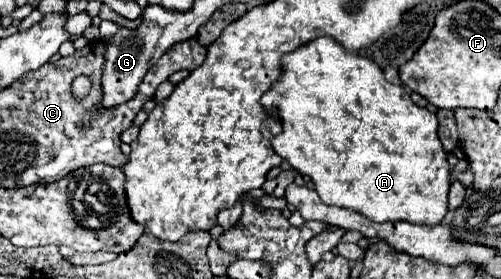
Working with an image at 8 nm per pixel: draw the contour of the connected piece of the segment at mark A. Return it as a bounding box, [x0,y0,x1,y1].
[261,38,451,226]

